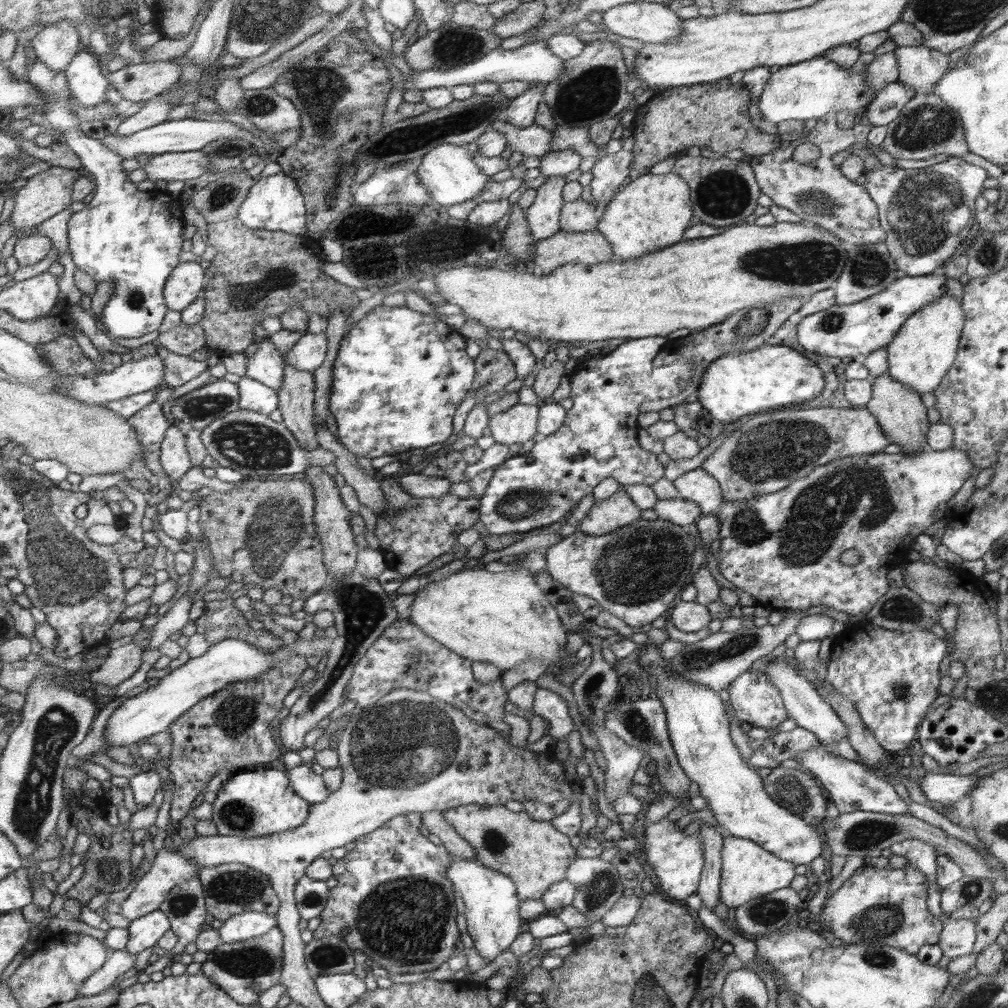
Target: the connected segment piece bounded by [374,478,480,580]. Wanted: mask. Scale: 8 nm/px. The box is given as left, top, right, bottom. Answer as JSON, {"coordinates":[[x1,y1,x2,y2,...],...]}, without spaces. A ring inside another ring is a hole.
{"coordinates":[[396,478,380,481,380,490,382,490,384,498,386,498,386,504,390,507,386,509,386,512,388,512,386,515,378,516,376,527,374,528,374,533,380,540,379,551,387,560,387,567,404,575,406,580,416,570,430,564,434,558,450,552,452,545,457,541,458,535,464,530,472,528,476,520,479,519,480,504,479,499,476,497,460,498,448,493,440,498,416,498,404,491,404,488,402,488]]}

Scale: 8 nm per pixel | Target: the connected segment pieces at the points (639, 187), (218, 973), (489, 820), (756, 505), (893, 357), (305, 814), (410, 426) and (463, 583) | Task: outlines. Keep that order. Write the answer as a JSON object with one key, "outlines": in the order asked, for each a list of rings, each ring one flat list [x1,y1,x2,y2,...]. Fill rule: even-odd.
{"outlines":[[[671,172,669,174,659,175,644,174,639,179,632,180,626,185,622,192,616,194,611,204,600,213,597,224,598,231,606,237,606,240,612,245,615,260,624,260,640,258,642,255,658,251,664,247,670,247,682,240,684,230,690,226,692,220,691,185,683,177]],[[276,926,262,935,233,943,222,943,208,953,200,972,224,989,232,1000,239,1001,243,1005,256,1005,260,994,278,985,283,976,284,942,284,934],[253,980,259,986,259,990,251,987]],[[469,804,444,810,442,815,444,815,446,822,476,850,476,857,483,865,500,871,515,881,518,886,520,900,542,900,552,884,566,878,567,871,577,857,576,850,570,846,570,838,566,834,556,830,550,821,533,820,525,810,512,812,506,809,504,805,482,806]],[[950,447,945,451,934,450,922,450,914,455,908,455,908,453,878,453,871,455,854,455,846,456,836,460,832,460,825,465,818,465,812,468,812,472,808,470,808,475,799,478,789,484,784,490,772,493,771,495,762,495,746,501,728,501,726,498,722,498,722,492,720,492,719,481,715,479,711,473,708,473,704,468,696,468,677,478,673,483,677,488,678,496,684,498,684,500,690,500,700,504,700,508,703,509,703,516,708,514,714,514,718,516,720,520,720,552,718,557,720,563,718,568,722,573,722,576,732,582,736,588,740,588,744,592,748,592,750,596,753,596,755,600,762,605,766,605,771,609,776,610,806,610,811,607,828,607,828,609,836,609,838,612,846,613,850,616,862,615,868,613,870,609,875,607,877,600,883,598,888,591,892,588,892,572,896,572,896,567,900,565,902,558,907,556,907,553,912,549,912,544,916,544,916,537,927,530,932,524,936,524,937,520,940,520,945,516,946,504,950,498,960,490,960,487,970,478,974,468,977,468,972,464,972,460,968,458,966,452,958,450,954,447],[846,550,856,550,860,561,852,565,844,565,840,561,842,552]],[[944,291,944,295,940,299,936,299,934,303,928,303,923,310,916,311,902,326,902,330,892,339,888,349,888,373,895,377,897,381,904,385,910,385,912,389,918,391,921,395,925,392,934,392,936,387,943,384,943,378,948,373,948,369,952,368,957,357,957,350,960,346,960,337,963,333,964,326,964,309,956,296,951,291]],[[238,769,225,781,212,803,212,822,218,835,256,838,275,835,304,826,311,814,311,803,291,784,286,769]],[[376,305,366,316,356,322,352,329,342,337,340,348,337,352,336,360,333,366,333,378,331,392,329,394,329,410,336,419,338,438,340,442,356,456,364,456,364,458,378,458,378,456,399,455,402,452,410,451,415,448,428,448,432,444,440,444,446,442,448,436,454,432,452,428,452,416,456,412,456,408,460,406,460,402,464,400,466,392,472,388,475,382,476,368,474,368,474,358,470,358,466,354,466,340,458,334,457,330,450,328,444,320,436,318,436,316,424,314,411,310,407,305,402,306,386,306]],[[484,565,464,566,450,576,444,576,435,582,423,581,412,596,414,601,410,606,412,612,409,621,418,625,427,636,472,663,482,661,494,664,501,672,506,672,522,663,527,663,527,660,553,662,549,666,551,670,566,664,571,659,566,653,568,628,562,626,557,610,550,605,546,594,536,584,535,576,528,569,490,572]]]}

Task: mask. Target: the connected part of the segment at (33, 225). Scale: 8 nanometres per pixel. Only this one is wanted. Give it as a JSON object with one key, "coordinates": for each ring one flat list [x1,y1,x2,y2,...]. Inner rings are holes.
{"coordinates":[[49,167,45,172,36,174,28,179,26,186,16,192,16,205,12,210,9,220,12,221,16,236,26,237,26,233,31,233,44,221,52,219,52,216,59,215,60,212,67,211,72,201,72,186,80,178,74,169]]}

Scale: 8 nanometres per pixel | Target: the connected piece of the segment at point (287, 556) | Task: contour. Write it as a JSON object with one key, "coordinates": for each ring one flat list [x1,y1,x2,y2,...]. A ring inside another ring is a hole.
{"coordinates":[[247,478,244,485,227,492,212,491,198,503,202,532,207,535,213,566,222,578,256,584,262,590,276,588,284,596,305,599,329,581,322,543,315,523,315,485,305,479]]}

